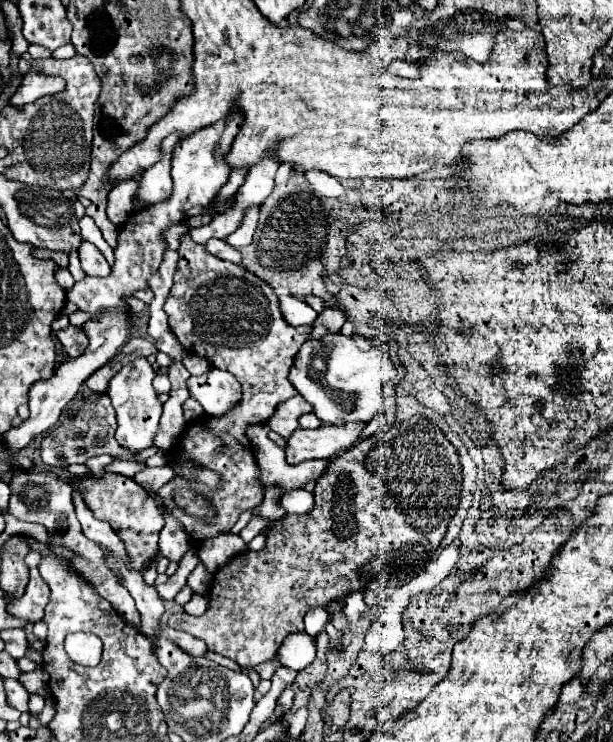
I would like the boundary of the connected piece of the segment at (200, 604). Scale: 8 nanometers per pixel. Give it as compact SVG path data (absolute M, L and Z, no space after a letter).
M194 594L194 596L192 596L192 602L188 602L188 604L184 606L184 610L186 610L188 614L194 614L194 616L202 614L202 612L206 610L206 596Z

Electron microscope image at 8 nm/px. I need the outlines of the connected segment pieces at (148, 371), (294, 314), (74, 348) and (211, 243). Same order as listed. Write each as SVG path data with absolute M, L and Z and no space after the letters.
M146 358L134 360L130 364L126 364L108 384L106 394L112 400L112 406L116 410L116 420L118 420L118 430L116 430L116 440L130 448L130 450L144 450L148 446L152 446L154 436L160 428L160 416L162 416L162 402L158 400L158 394L152 388L152 378L154 378L154 370L150 366L150 362Z
M280 296L282 316L292 326L312 325L318 314L304 300L294 296Z
M68 326L58 332L58 340L64 344L68 356L76 358L86 348L86 334L78 326Z
M210 238L206 244L206 248L210 254L222 258L222 260L228 260L228 262L234 262L234 264L240 264L240 252L230 246L226 240L218 240L218 238Z

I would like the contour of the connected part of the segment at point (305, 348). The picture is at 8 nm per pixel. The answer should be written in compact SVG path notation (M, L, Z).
M332 332L322 338L304 342L294 358L288 380L292 386L314 406L314 414L324 424L346 422L370 422L374 414L384 408L384 386L398 374L396 364L390 358L390 346L370 340L370 350L360 350L356 336Z

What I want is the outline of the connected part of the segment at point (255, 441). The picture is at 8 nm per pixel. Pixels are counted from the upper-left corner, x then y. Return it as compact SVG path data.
M250 424L246 430L246 436L254 446L258 466L262 466L262 482L266 482L266 486L280 484L282 492L286 492L290 488L302 488L324 474L330 460L302 462L292 466L286 462L284 450L268 438L268 432L270 428L266 424Z

